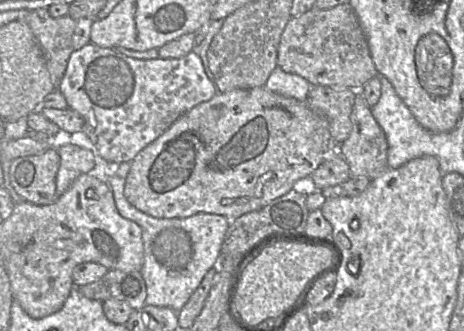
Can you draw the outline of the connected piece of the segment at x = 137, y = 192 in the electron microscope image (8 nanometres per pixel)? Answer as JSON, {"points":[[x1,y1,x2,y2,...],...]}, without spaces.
{"points":[[265,86,217,93,181,115,134,157,124,194,136,209,155,218,186,218,209,213,235,220,292,190,298,180,311,176,331,153,328,123,306,102,272,92]]}

